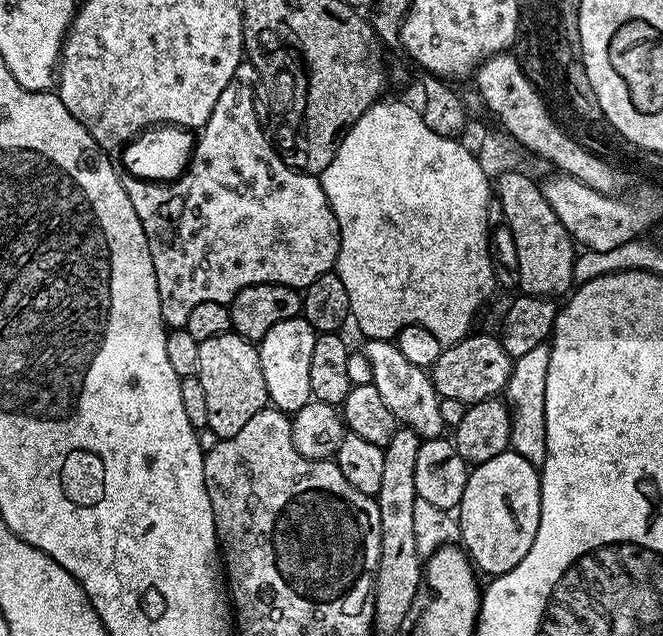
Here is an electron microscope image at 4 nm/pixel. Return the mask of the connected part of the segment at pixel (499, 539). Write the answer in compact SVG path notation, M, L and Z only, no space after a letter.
M509 450L469 471L466 494L462 494L458 509L459 539L481 573L489 572L487 575L495 578L518 566L518 562L526 558L534 534L538 534L539 521L540 474L537 465Z

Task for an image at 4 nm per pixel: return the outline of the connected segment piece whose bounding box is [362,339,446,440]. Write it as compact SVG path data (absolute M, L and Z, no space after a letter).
M367 339L365 345L362 351L370 362L372 384L394 414L397 423L414 430L421 439L439 439L445 433L446 427L440 415L440 397L433 386L431 375L408 361L395 341Z

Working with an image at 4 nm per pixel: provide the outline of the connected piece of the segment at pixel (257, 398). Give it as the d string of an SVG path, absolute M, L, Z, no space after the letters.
M231 331L218 334L214 338L200 341L198 346L197 378L206 393L206 418L208 428L214 430L219 439L234 438L254 414L269 407L266 378L262 378L260 349L255 343Z

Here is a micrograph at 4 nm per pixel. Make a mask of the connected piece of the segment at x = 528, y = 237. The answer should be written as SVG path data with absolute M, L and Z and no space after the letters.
M525 172L504 173L494 180L494 196L500 199L503 223L510 234L514 234L514 272L518 277L518 288L520 284L519 291L530 296L560 298L573 287L572 271L578 252L562 222L558 222L558 214L550 210L550 202L546 202L543 187L539 183L535 184Z

